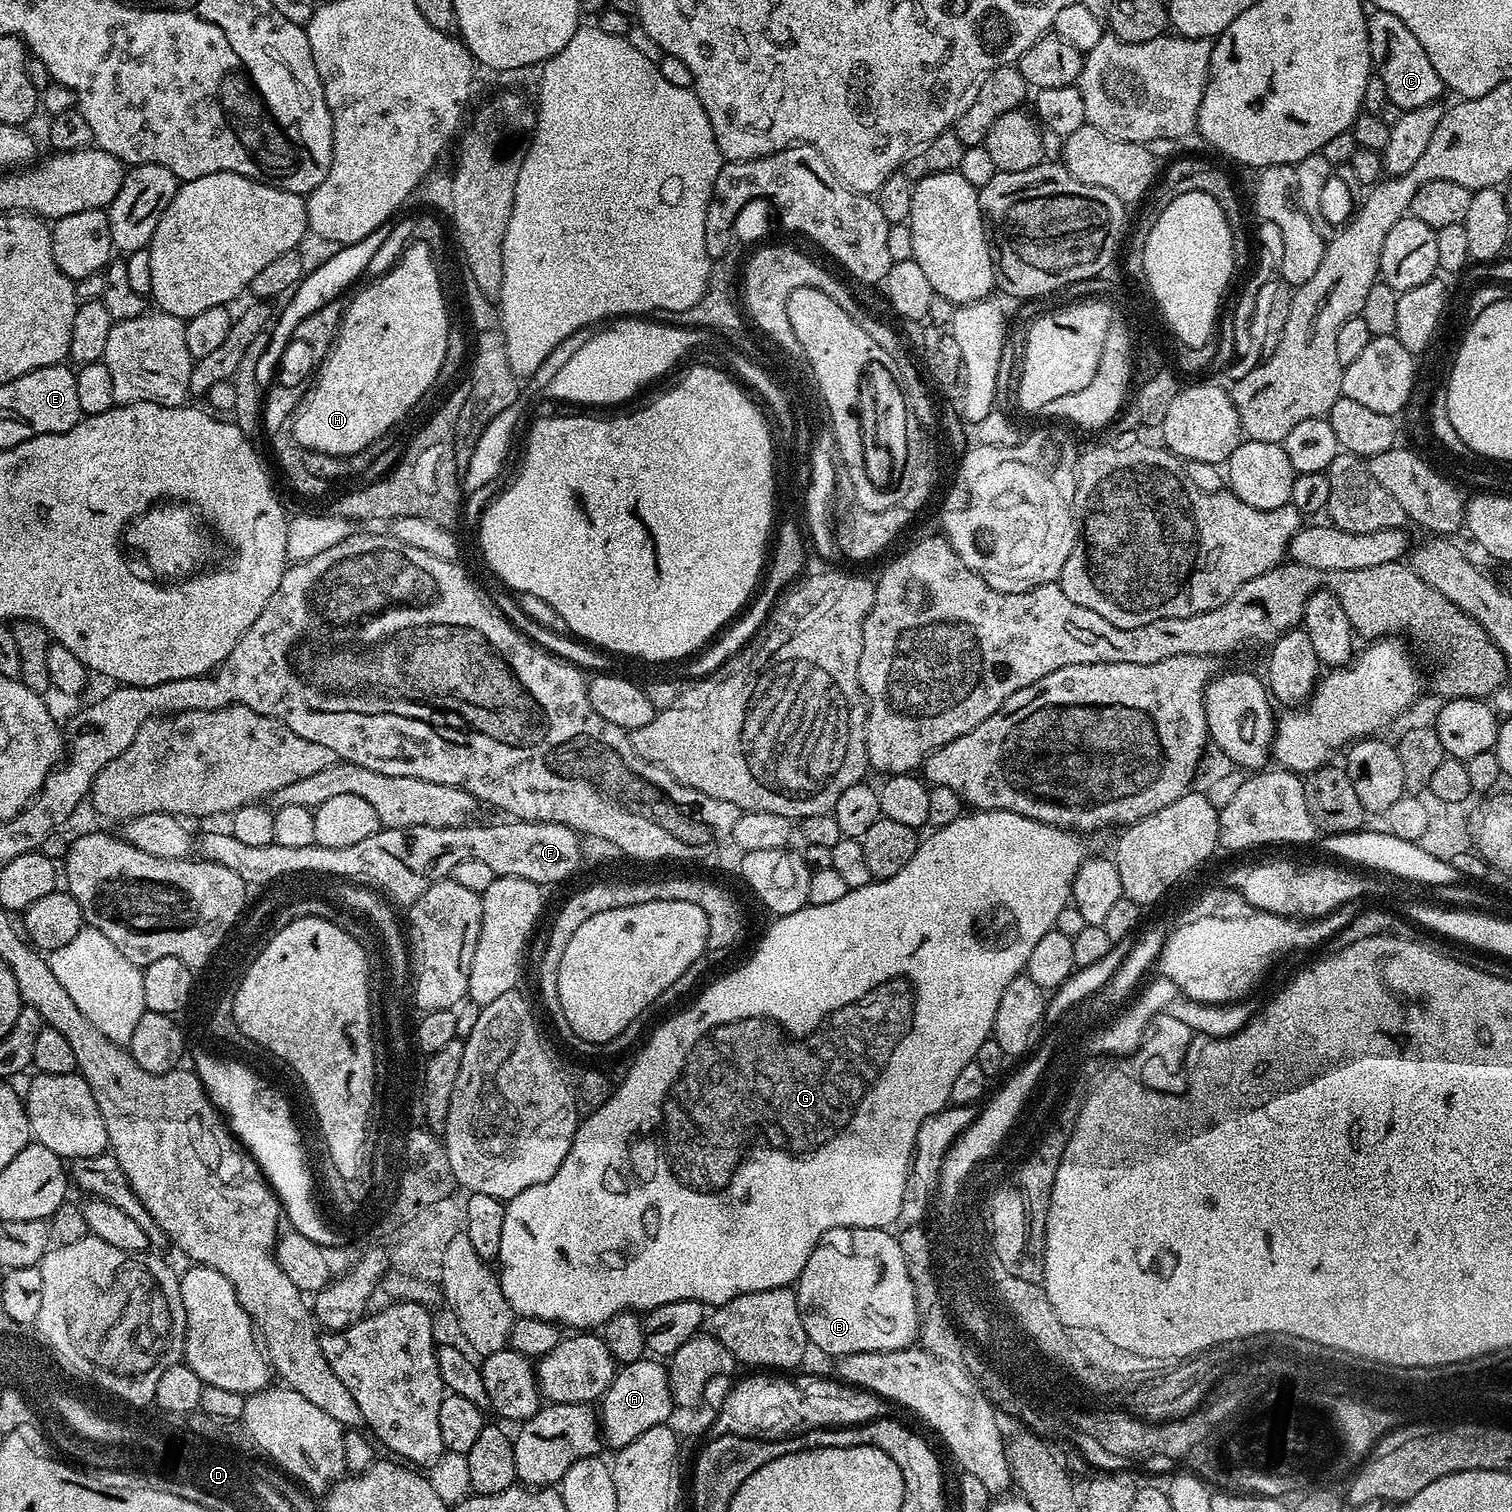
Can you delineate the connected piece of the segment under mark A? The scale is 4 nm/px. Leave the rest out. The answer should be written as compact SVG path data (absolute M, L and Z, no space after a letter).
M645 1358L623 1365L614 1375L614 1380L603 1394L598 1408L605 1445L612 1447L612 1450L625 1448L651 1427L669 1423L675 1407L668 1369L661 1361Z

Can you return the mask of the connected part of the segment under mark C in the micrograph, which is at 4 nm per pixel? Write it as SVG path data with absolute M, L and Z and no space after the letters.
M1373 11L1368 18L1368 37L1372 67L1378 80L1380 76L1381 82L1384 83L1384 92L1388 95L1385 96L1387 103L1407 110L1437 103L1441 99L1439 96L1445 95L1446 89L1442 78L1438 78L1438 70L1430 66L1430 58L1426 58L1426 50L1422 50L1422 42L1418 42L1418 38L1414 38L1414 34L1406 30L1406 22L1402 22L1402 18L1394 18L1394 14L1389 12Z

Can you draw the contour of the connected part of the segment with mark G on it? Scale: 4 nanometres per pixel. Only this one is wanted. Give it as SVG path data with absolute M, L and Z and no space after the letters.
M972 810L972 811L969 811L969 812L968 812L968 813L967 813L967 814L961 814L961 815L960 815L960 817L958 817L958 819L956 819L956 820L955 820L955 821L954 821L954 822L950 822L950 823L949 823L949 824L947 824L947 825L946 825L946 826L942 826L942 827L941 827L941 828L938 828L938 829L935 829L935 830L932 830L932 831L929 831L929 833L930 833L930 834L929 834L929 836L927 836L927 835L925 835L925 836L924 836L924 837L923 837L923 839L921 839L921 842L920 842L920 845L919 845L919 846L918 846L918 850L917 850L917 851L916 851L916 853L915 853L915 854L914 854L914 858L910 858L910 862L906 862L906 866L902 866L902 870L898 870L898 874L894 874L894 875L893 875L893 876L892 876L892 877L891 877L891 878L889 878L889 879L888 879L888 880L873 880L873 881L872 881L872 883L871 883L871 884L867 884L867 885L866 885L866 886L862 886L862 887L861 887L861 888L854 888L854 889L851 889L851 890L849 890L849 892L847 892L847 894L846 894L846 895L845 895L845 896L843 896L843 897L842 897L842 898L838 898L838 902L830 902L830 906L814 906L814 905L813 905L813 904L809 904L809 905L808 905L808 907L806 907L806 908L803 908L803 909L802 909L802 910L798 910L798 911L797 911L797 912L795 912L795 913L794 913L794 914L786 914L786 915L785 915L785 916L777 916L777 917L775 917L775 919L773 919L773 920L772 920L772 921L771 921L771 922L772 922L772 923L773 923L773 924L772 924L772 925L770 925L770 926L769 926L769 928L768 928L768 929L766 929L766 930L765 930L765 932L764 932L764 937L762 937L762 938L761 938L761 940L760 940L760 945L758 945L758 946L757 946L757 948L756 948L756 953L754 953L754 954L753 954L753 956L752 956L752 957L750 957L750 958L749 958L749 960L748 960L748 961L746 961L746 962L745 962L745 964L744 964L744 965L742 965L742 966L741 966L741 968L736 968L736 969L734 969L734 970L733 970L733 972L728 972L728 973L726 973L726 974L725 974L725 976L720 976L720 977L718 977L718 978L717 978L717 980L716 980L716 981L714 981L714 982L713 982L713 984L712 984L712 985L710 985L710 986L709 986L709 988L708 988L708 989L706 989L706 990L705 990L705 992L704 992L704 993L702 993L702 994L701 994L701 996L700 996L700 997L698 997L698 998L697 998L697 1000L696 1000L696 1001L694 1001L694 1002L693 1002L693 1004L692 1004L692 1005L690 1005L690 1006L689 1006L689 1008L684 1008L684 1009L682 1009L682 1010L681 1010L681 1012L680 1012L680 1013L678 1013L678 1014L677 1014L677 1016L672 1016L672 1017L670 1017L670 1018L669 1018L669 1020L664 1020L664 1021L662 1021L662 1022L661 1022L661 1024L660 1024L660 1025L658 1025L658 1026L657 1026L657 1028L656 1028L656 1029L654 1029L654 1030L653 1030L653 1032L652 1032L652 1037L650 1037L650 1038L649 1038L649 1040L648 1040L648 1041L646 1041L646 1042L645 1042L645 1044L644 1044L644 1045L642 1045L642 1046L641 1046L641 1048L640 1048L640 1053L638 1053L638 1054L637 1054L637 1056L636 1056L636 1057L634 1057L634 1058L633 1058L633 1060L632 1060L632 1065L630 1065L630 1066L629 1066L629 1068L628 1068L628 1073L626 1073L626 1074L625 1074L625 1076L624 1076L624 1077L622 1077L622 1078L621 1078L621 1080L620 1080L620 1084L619 1084L619 1080L618 1080L618 1083L617 1083L617 1084L616 1084L616 1085L615 1085L615 1087L613 1087L613 1089L612 1089L612 1093L611 1093L611 1094L610 1094L610 1098L606 1098L606 1102L602 1102L602 1106L598 1106L598 1110L594 1110L594 1114L590 1114L590 1115L589 1115L589 1116L586 1116L586 1117L583 1117L583 1119L581 1119L581 1120L580 1120L580 1121L579 1121L579 1124L578 1124L578 1127L577 1127L577 1129L576 1129L576 1133L575 1133L575 1134L574 1134L574 1142L573 1142L573 1143L572 1143L572 1145L571 1145L571 1146L570 1146L570 1150L569 1150L569 1151L568 1151L568 1153L567 1153L567 1154L566 1154L566 1158L562 1158L562 1166L558 1166L558 1170L554 1170L554 1178L546 1178L546 1182L538 1182L538 1186L530 1186L530 1187L529 1187L529 1188L527 1188L527 1189L526 1189L526 1190L522 1190L522 1194L518 1194L518 1195L517 1195L517 1196L516 1196L516 1197L514 1197L514 1199L513 1199L513 1200L510 1200L510 1201L507 1201L507 1203L505 1203L505 1205L504 1205L504 1217L503 1217L503 1218L502 1218L502 1246L501 1246L501 1247L500 1247L500 1255L499 1255L499 1257L498 1257L498 1265L499 1265L499 1264L500 1264L500 1268L499 1268L499 1267L498 1267L498 1275L499 1275L499 1278L500 1278L500 1285L501 1285L501 1286L502 1286L502 1294L506 1294L506 1302L510 1302L510 1306L511 1306L511 1307L512 1307L512 1310L513 1310L513 1313L515 1313L515 1315L516 1315L516 1316L517 1316L517 1317L522 1317L522 1316L529 1316L529 1317L530 1317L530 1318L542 1318L542 1319L543 1319L543 1320L548 1320L548 1321L550 1321L550 1323L552 1323L552 1324L554 1324L554 1325L557 1325L557 1326L563 1326L563 1327L564 1327L564 1328L565 1328L565 1329L567 1329L567 1328L566 1328L566 1327L568 1327L568 1328L570 1328L570 1329L568 1329L568 1330L596 1330L596 1329L599 1329L599 1328L600 1328L600 1327L601 1327L601 1326L603 1326L603 1325L604 1325L604 1324L605 1324L605 1323L606 1323L606 1322L607 1322L607 1320L609 1320L609 1319L610 1319L610 1318L614 1318L614 1314L618 1314L618 1313L619 1313L619 1312L631 1312L631 1311L633 1311L633 1312L635 1312L635 1313L637 1313L637 1314L647 1314L647 1313L649 1313L649 1312L651 1312L651 1311L652 1311L652 1309L653 1309L653 1308L657 1308L657 1307L658 1307L658 1306L666 1306L666 1305L667 1305L667 1304L669 1304L669 1303L670 1303L670 1302L678 1302L678 1301L679 1301L679 1300L697 1300L697 1301L698 1301L698 1302L702 1302L702 1303L703 1303L703 1304L705 1304L705 1305L706 1305L706 1306L715 1306L715 1305L718 1305L718 1304L725 1304L725 1303L726 1303L726 1302L730 1302L730 1298L738 1298L738 1297L739 1297L739 1296L741 1296L741 1295L742 1295L742 1294L750 1294L750 1293L751 1293L751 1292L765 1292L765 1291L766 1291L766 1290L770 1290L770 1289L771 1289L771 1288L786 1288L786 1287L789 1287L789 1286L792 1286L792 1285L795 1285L795 1282L796 1282L796 1280L797 1280L797 1278L798 1278L798 1277L799 1277L799 1276L800 1276L800 1275L801 1275L801 1274L802 1274L802 1270L803 1270L803 1269L804 1269L804 1267L805 1267L805 1266L806 1266L806 1258L810 1258L810 1254L811 1254L811 1253L812 1253L812 1251L813 1251L813 1250L814 1250L814 1246L815 1246L815 1245L816 1245L816 1244L817 1244L817 1243L818 1243L818 1242L819 1242L819 1241L820 1241L820 1239L821 1239L821 1238L822 1238L822 1234L826 1234L826 1233L827 1233L827 1232L828 1232L828 1231L829 1231L829 1230L831 1230L831 1229L832 1229L832 1228L883 1228L883 1229L887 1229L887 1228L888 1228L888 1227L889 1227L889 1226L892 1226L892 1225L888 1225L888 1224L893 1224L893 1225L895 1225L895 1224L896 1224L896 1223L897 1223L897 1221L899 1221L899 1218L900 1218L900 1211L901 1211L901 1210L902 1210L902 1198L903 1198L903 1197L904 1197L904 1191L905 1191L905 1190L906 1190L906 1178L907 1178L907 1177L908 1177L908 1168L909 1168L909 1167L910 1167L910 1166L911 1166L911 1164L912 1164L912 1151L914 1151L914 1150L915 1150L915 1148L916 1148L916 1135L917 1135L917 1134L918 1134L918 1126L919 1126L919 1125L920 1125L920 1124L921 1124L921 1123L922 1123L922 1122L923 1122L923 1120L925 1120L925 1119L926 1119L926 1118L930 1118L930 1114L934 1114L934 1113L935 1113L935 1112L940 1112L940 1111L941 1111L941 1110L942 1110L942 1109L944 1109L944 1108L947 1108L947 1107L948 1107L948 1105L949 1105L949 1103L950 1103L950 1089L952 1089L952 1087L954 1087L954 1078L958 1078L958 1073L959 1073L959 1072L961 1072L961 1071L962 1071L962 1066L966 1066L966 1065L967 1065L967 1064L971 1064L971 1063L973 1063L973 1061L975 1061L975 1058L976 1058L976 1055L977 1055L977 1054L978 1054L978 1046L982 1046L982 1042L986 1042L986 1041L987 1041L987 1040L989 1040L989 1038L990 1038L990 1037L991 1037L991 1036L992 1036L992 1027L993 1027L993 1026L994 1026L994 1018L995 1018L995 1017L996 1017L996 1015L997 1015L997 1014L998 1014L998 1002L1002 1002L1002 993L1003 993L1003 991L1005 991L1005 990L1006 990L1006 986L1008 986L1008 985L1009 985L1009 984L1010 984L1010 982L1012 982L1012 981L1013 981L1013 980L1014 980L1014 978L1015 978L1015 977L1016 977L1016 976L1018 976L1018 975L1021 975L1021 973L1023 973L1023 972L1024 972L1024 971L1025 971L1025 969L1027 969L1027 966L1028 966L1028 959L1029 959L1029 958L1030 958L1030 953L1031 953L1031 951L1033 951L1033 950L1034 950L1034 946L1036 946L1036 945L1037 945L1037 944L1038 944L1038 941L1039 941L1039 939L1041 939L1041 938L1042 938L1042 934L1046 934L1046 933L1047 933L1047 932L1051 932L1051 931L1053 931L1053 929L1055 929L1055 926L1056 926L1056 919L1057 919L1057 918L1058 918L1058 913L1060 913L1060 912L1061 912L1061 911L1062 911L1062 910L1063 910L1063 908L1065 908L1065 906L1066 906L1066 905L1068 905L1068 904L1069 904L1069 903L1070 903L1070 901L1071 901L1071 899L1072 899L1072 883L1073 883L1073 882L1074 882L1074 878L1075 878L1075 877L1076 877L1076 871L1077 871L1077 870L1078 870L1078 869L1079 869L1079 868L1080 868L1080 865L1081 865L1081 863L1082 863L1082 855L1081 855L1081 856L1080 856L1080 844L1079 844L1079 842L1078 842L1078 841L1076 841L1076 840L1079 840L1079 839L1078 839L1078 836L1077 836L1077 833L1075 833L1075 832L1073 832L1073 831L1071 831L1071 830L1069 830L1069 829L1066 829L1066 828L1055 828L1055 827L1054 827L1054 826L1050 826L1050 825L1049 825L1049 824L1043 824L1043 823L1042 823L1042 822L1038 822L1038 821L1037 821L1037 820L1035 820L1035 819L1034 819L1034 818L1026 818L1026 817L1025 817L1025 816L1023 816L1023 815L1022 815L1022 814L1014 814L1014 813L1013 813L1013 812L990 812L990 811L987 811L987 810Z

